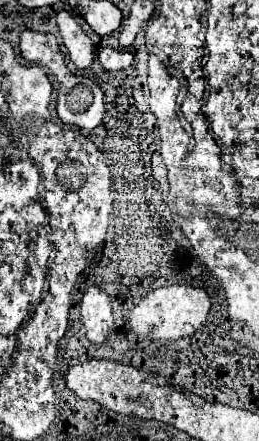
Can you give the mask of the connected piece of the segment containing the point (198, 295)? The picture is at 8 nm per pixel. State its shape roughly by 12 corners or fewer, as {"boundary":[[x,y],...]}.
{"boundary":[[173,284],[141,298],[129,330],[179,340],[205,324],[203,288]]}

